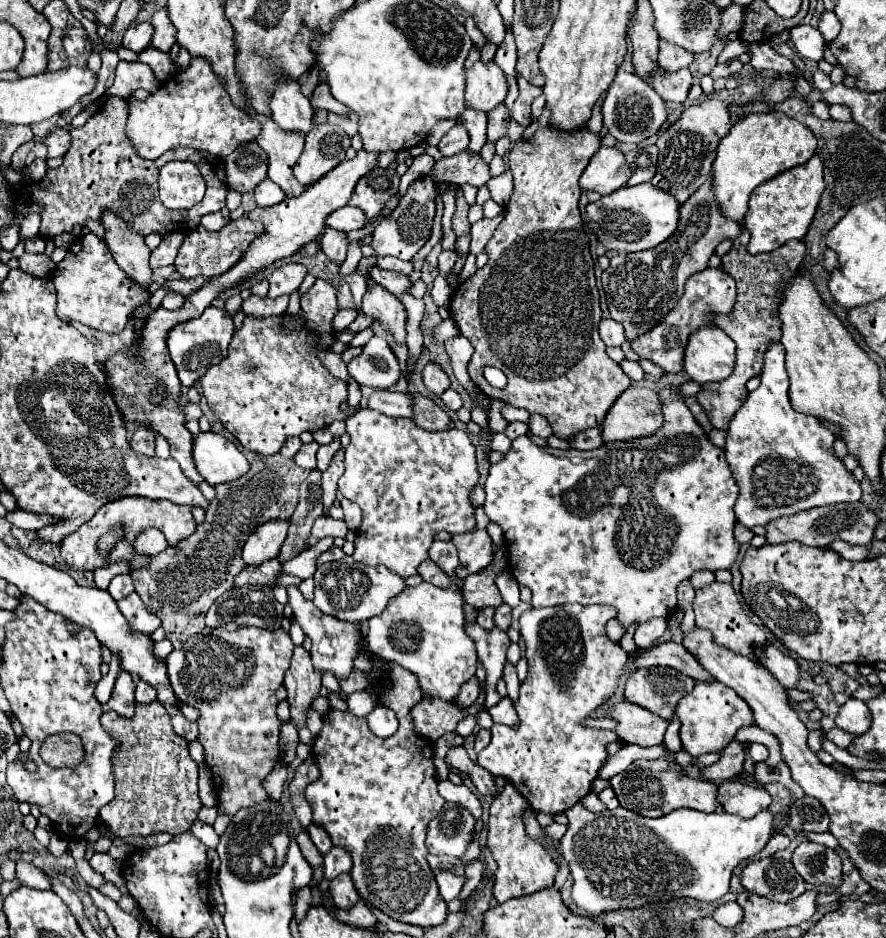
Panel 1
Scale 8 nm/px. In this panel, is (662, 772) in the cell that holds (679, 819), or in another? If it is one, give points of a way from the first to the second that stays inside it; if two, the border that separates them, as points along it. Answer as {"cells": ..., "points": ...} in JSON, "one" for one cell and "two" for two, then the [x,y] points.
{"cells":"two","points":[[619,805],[637,812],[640,816],[653,819],[661,818],[680,808],[689,808],[705,813],[714,813],[720,810]]}

